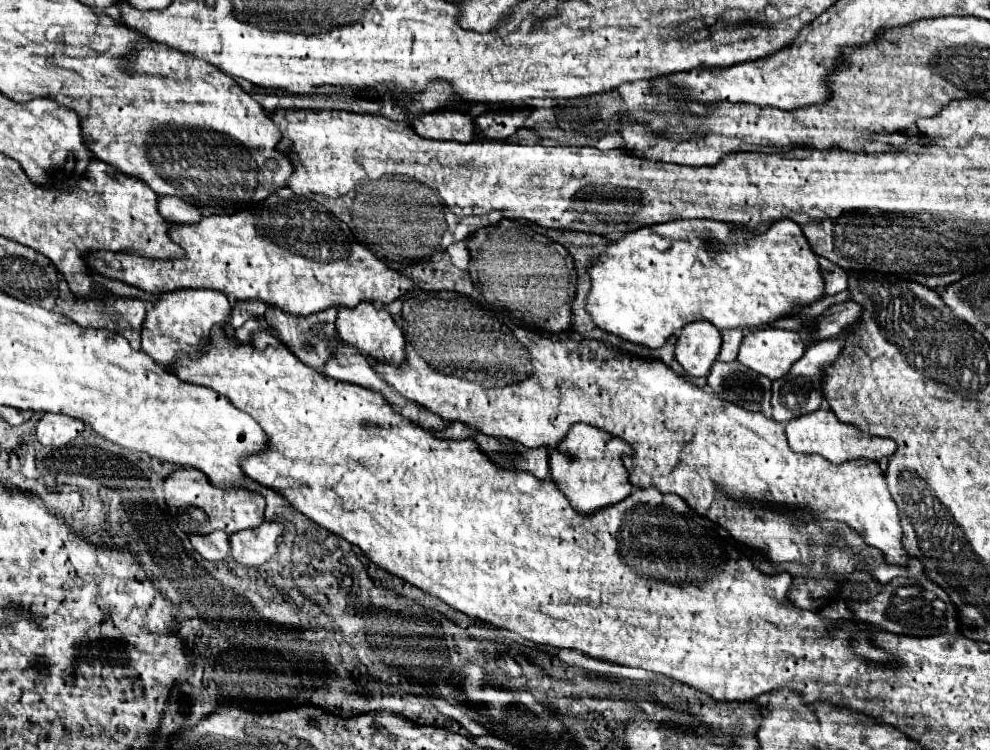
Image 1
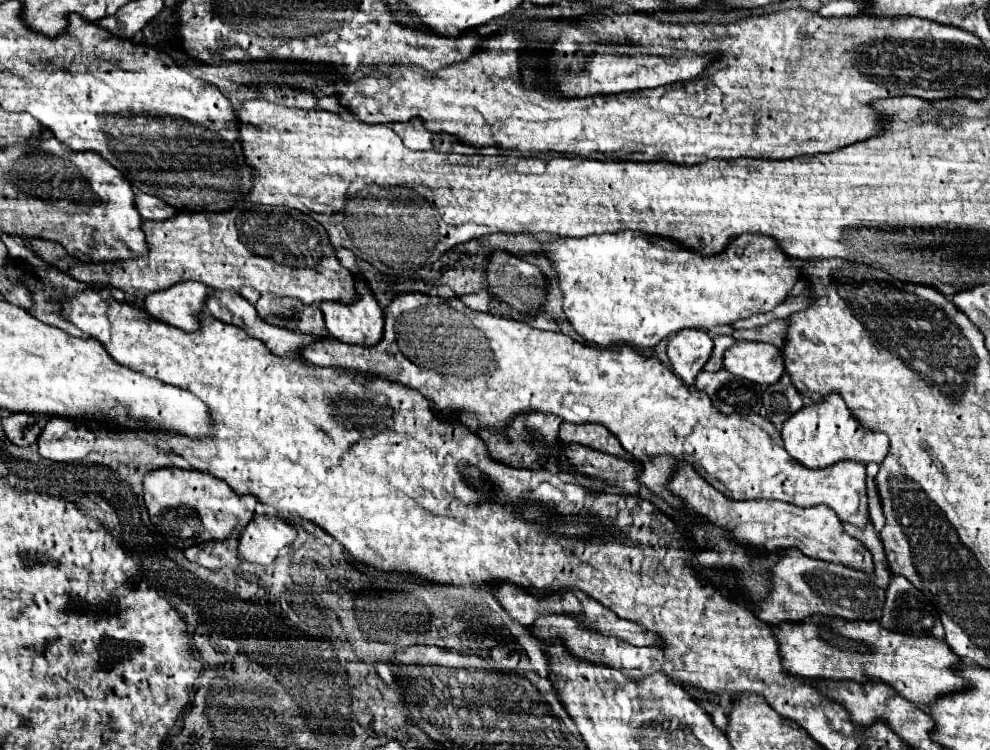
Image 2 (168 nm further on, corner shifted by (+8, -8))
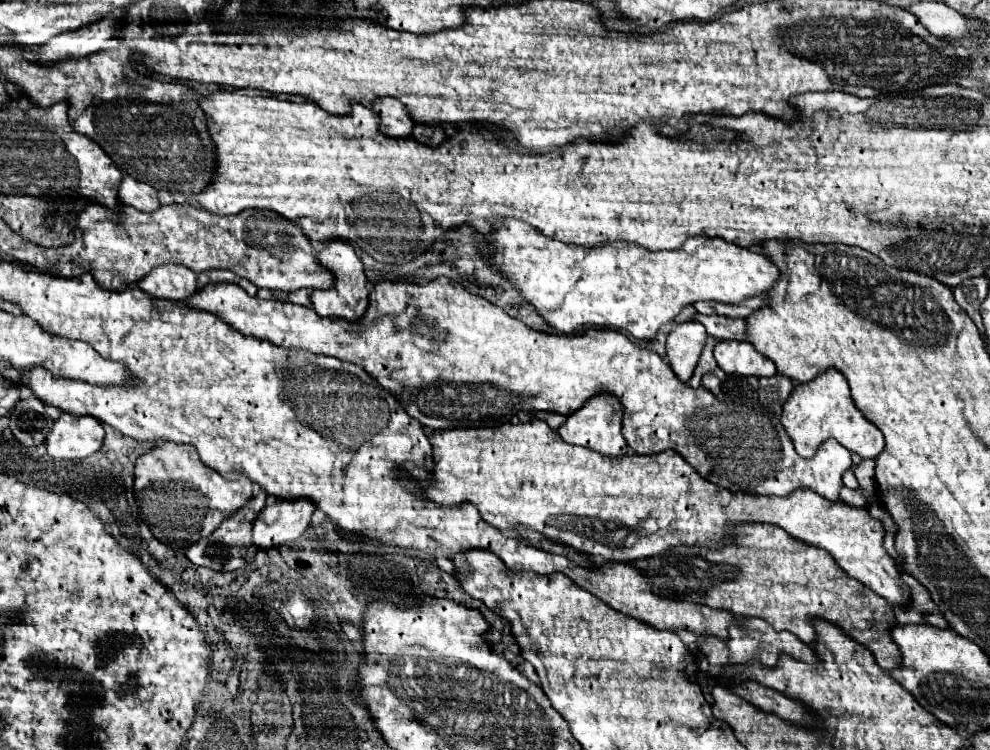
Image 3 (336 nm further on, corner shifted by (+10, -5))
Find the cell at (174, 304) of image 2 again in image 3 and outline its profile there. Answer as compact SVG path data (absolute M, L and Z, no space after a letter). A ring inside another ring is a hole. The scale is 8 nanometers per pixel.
M157 266L137 282L137 288L157 298L185 300L197 290L197 274L185 266Z

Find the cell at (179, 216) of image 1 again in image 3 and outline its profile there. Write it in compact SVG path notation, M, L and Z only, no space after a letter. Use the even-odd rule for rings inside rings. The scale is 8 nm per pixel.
M125 176L117 188L119 202L133 206L141 212L153 212L159 208L159 200L155 198L157 190L149 184L143 184L131 176Z

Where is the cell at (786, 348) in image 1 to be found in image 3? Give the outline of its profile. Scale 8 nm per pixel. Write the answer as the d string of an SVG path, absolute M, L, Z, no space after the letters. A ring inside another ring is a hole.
M717 342L713 348L713 356L717 366L729 374L745 374L745 376L773 376L777 372L775 364L759 354L749 342Z

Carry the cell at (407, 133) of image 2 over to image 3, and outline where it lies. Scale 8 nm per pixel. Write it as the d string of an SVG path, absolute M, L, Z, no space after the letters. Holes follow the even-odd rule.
M377 98L377 102L373 102L371 106L373 106L373 112L381 120L383 134L389 134L393 138L411 136L411 128L415 122L409 118L409 114L405 112L405 106L401 106L401 102L397 102L395 98ZM385 102L393 102L393 104L385 106Z

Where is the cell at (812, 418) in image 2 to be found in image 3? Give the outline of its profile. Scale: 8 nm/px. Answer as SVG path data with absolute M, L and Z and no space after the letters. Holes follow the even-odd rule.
M835 368L825 370L823 374L819 374L811 382L795 384L793 392L789 394L787 402L783 404L781 424L785 426L797 454L807 456L807 458L811 458L817 452L819 444L825 442L827 438L835 438L849 452L855 452L861 458L877 458L885 446L881 430L877 426L873 426L857 410L857 406L851 400L845 376Z

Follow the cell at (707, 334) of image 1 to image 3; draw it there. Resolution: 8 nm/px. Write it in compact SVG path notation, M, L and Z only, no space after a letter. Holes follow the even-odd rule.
M695 320L677 324L675 330L667 336L667 360L681 382L687 382L693 376L705 340L705 326Z

